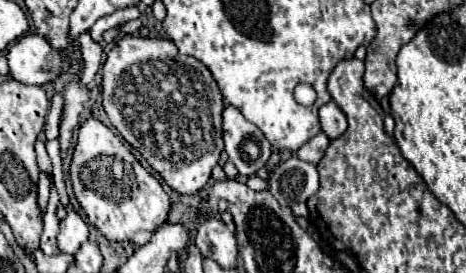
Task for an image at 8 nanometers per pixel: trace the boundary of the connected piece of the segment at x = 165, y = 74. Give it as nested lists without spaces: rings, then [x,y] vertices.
[[[121,37],[103,65],[103,107],[143,159],[181,195],[201,191],[223,151],[221,91],[211,71],[195,57],[181,55],[169,39]]]

